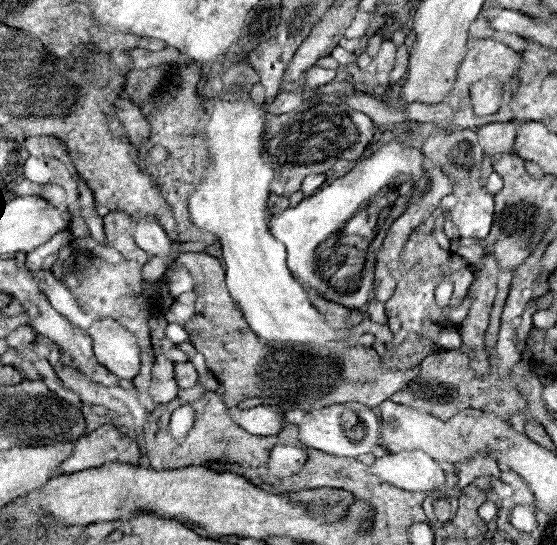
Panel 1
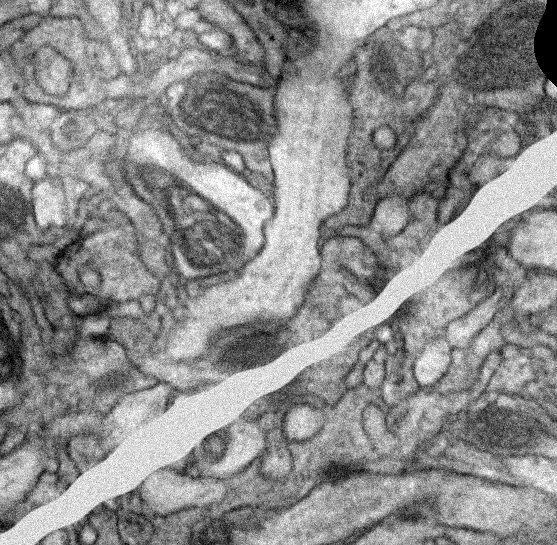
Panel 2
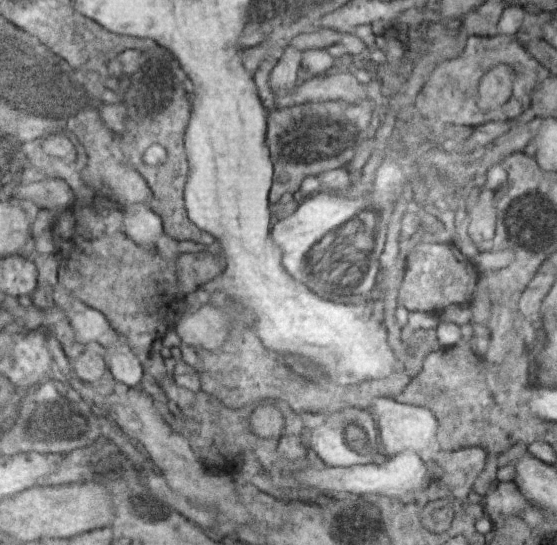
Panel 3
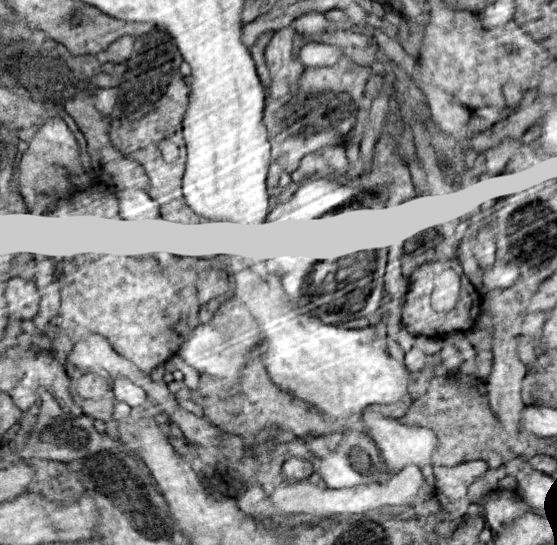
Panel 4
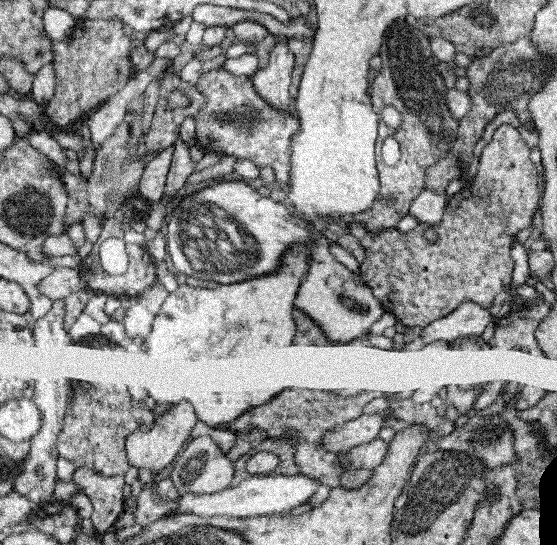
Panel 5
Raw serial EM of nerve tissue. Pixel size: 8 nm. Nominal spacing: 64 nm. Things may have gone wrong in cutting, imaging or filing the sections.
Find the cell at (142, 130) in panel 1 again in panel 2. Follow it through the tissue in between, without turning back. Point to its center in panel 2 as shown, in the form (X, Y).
(419, 97)

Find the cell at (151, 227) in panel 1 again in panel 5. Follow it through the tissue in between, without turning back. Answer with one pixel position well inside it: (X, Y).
(429, 210)

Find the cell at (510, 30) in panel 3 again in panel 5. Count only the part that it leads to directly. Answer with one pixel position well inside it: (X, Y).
(59, 26)

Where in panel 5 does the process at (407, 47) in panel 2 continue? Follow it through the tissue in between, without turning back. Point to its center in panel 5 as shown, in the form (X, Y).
(442, 49)

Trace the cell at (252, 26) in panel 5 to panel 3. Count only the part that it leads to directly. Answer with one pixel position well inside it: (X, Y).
(315, 61)

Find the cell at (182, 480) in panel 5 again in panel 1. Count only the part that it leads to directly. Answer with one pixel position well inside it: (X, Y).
(345, 430)

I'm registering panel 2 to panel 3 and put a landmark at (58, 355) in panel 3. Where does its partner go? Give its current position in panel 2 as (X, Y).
(489, 367)

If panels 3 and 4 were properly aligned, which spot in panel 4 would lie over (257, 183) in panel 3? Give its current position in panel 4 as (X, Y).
(255, 167)

